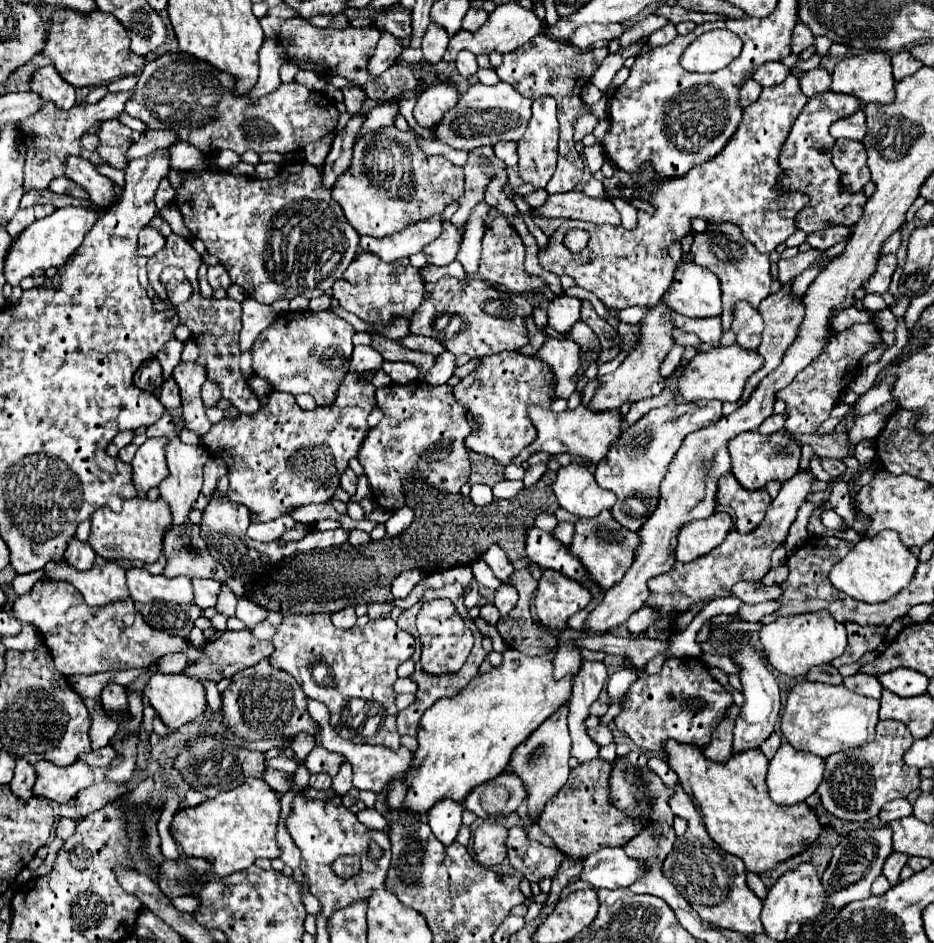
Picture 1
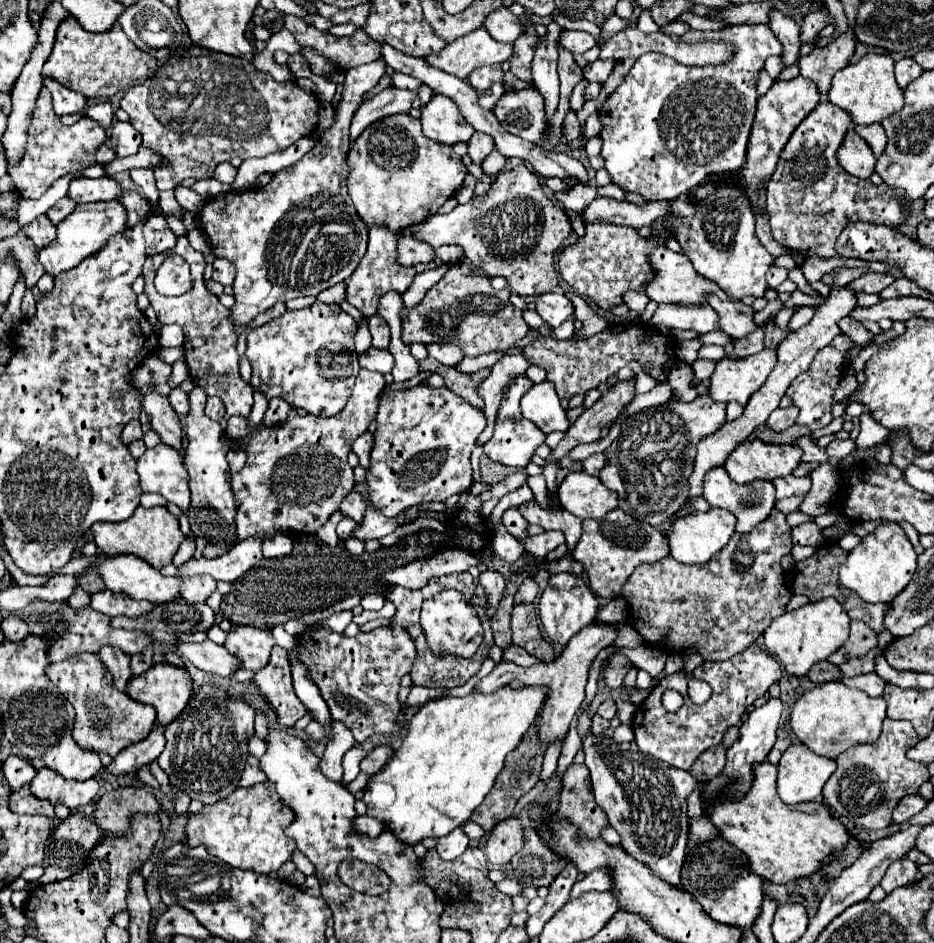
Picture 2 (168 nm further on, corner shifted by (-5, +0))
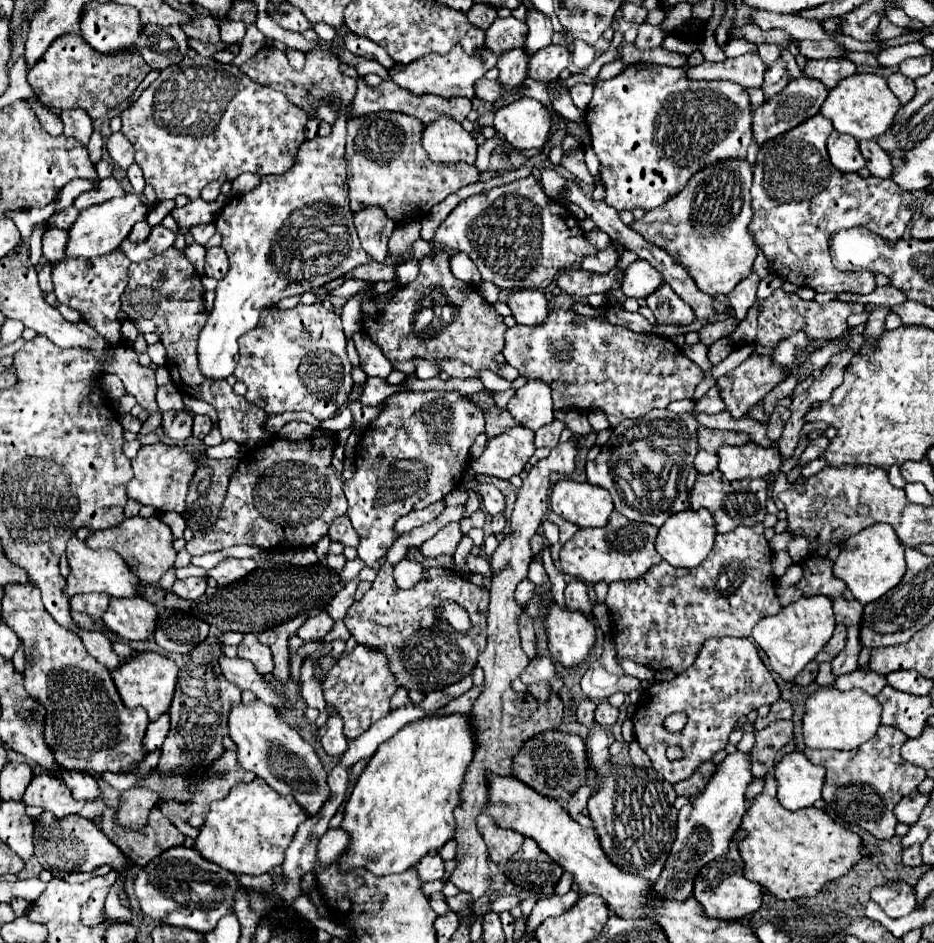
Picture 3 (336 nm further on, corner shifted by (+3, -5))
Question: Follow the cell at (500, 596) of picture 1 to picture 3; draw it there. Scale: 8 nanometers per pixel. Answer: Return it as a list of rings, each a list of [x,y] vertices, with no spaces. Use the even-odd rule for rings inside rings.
[[[528,579],[520,581],[518,587],[516,587],[516,601],[518,601],[518,605],[524,607],[532,599],[534,593],[536,593],[536,585],[532,581],[528,581]]]

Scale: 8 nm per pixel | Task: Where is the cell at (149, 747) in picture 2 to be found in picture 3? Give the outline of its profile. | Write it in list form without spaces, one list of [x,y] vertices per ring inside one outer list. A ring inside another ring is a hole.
[[[162,713],[156,721],[152,721],[148,725],[148,731],[146,731],[146,737],[144,737],[144,747],[148,751],[154,751],[154,749],[162,747],[164,737],[168,735],[168,729],[170,729],[170,715]]]

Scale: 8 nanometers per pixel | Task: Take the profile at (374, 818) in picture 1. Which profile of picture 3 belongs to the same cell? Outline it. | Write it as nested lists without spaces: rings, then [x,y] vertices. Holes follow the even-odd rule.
[[[328,829],[320,841],[318,841],[318,853],[316,859],[322,867],[328,867],[330,863],[336,861],[336,857],[340,857],[340,853],[344,851],[344,845],[348,845],[348,837],[342,829]]]

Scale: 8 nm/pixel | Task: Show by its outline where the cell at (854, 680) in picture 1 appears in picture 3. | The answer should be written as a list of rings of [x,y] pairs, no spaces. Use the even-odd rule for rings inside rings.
[[[856,669],[844,677],[838,677],[834,681],[834,687],[840,689],[840,691],[848,691],[848,689],[854,689],[854,687],[860,687],[864,689],[866,693],[870,695],[878,695],[884,685],[886,685],[886,677],[884,675],[878,675],[874,671],[862,671],[862,669]]]

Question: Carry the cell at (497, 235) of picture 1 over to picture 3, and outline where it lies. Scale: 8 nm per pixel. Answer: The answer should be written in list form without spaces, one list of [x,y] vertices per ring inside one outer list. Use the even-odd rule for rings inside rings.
[[[534,175],[516,179],[506,185],[492,187],[484,193],[464,199],[448,215],[448,219],[438,227],[434,235],[434,243],[450,251],[464,251],[478,265],[478,271],[482,273],[484,281],[492,281],[500,289],[510,289],[510,291],[516,291],[522,287],[524,289],[546,289],[562,269],[580,265],[584,257],[594,257],[598,253],[598,249],[592,247],[588,239],[584,237],[578,225],[578,219],[568,211],[568,207],[550,199],[542,191]]]

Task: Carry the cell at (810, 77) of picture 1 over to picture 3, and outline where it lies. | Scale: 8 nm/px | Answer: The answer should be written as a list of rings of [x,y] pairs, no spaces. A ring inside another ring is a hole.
[[[850,59],[844,61],[808,61],[804,75],[822,81],[828,89],[834,89],[844,77],[856,75],[856,65]]]

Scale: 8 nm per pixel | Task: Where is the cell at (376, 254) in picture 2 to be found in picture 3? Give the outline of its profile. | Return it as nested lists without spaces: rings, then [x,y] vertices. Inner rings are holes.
[[[374,205],[354,213],[354,227],[364,251],[370,253],[374,261],[384,261],[388,251],[388,237],[392,235],[396,221],[388,219],[384,209]]]

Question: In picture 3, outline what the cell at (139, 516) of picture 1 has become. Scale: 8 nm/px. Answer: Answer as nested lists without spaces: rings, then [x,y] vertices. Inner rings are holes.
[[[130,517],[124,519],[120,525],[112,527],[112,529],[104,529],[104,531],[94,531],[88,539],[86,545],[90,549],[112,549],[116,551],[124,563],[128,565],[128,569],[144,583],[158,583],[160,577],[174,565],[176,559],[176,551],[172,547],[172,531],[166,523],[162,523],[158,517]]]

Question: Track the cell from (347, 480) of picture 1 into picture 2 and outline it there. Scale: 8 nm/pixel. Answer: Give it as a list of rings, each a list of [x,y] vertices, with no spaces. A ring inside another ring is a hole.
[[[352,490],[352,492],[342,500],[340,512],[342,512],[344,516],[350,516],[350,518],[354,518],[356,522],[360,522],[360,520],[364,518],[364,512],[366,512],[364,498],[362,498],[356,490]]]

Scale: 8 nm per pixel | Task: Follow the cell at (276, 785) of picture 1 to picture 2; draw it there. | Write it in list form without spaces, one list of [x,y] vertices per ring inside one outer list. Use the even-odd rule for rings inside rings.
[[[250,756],[248,762],[246,762],[246,768],[242,772],[242,780],[240,780],[240,786],[254,786],[258,782],[266,782],[268,776],[260,770],[260,762],[258,758]]]

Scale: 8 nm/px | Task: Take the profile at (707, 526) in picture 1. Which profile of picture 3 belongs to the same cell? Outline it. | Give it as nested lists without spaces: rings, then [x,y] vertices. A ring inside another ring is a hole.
[[[686,509],[684,513],[672,515],[662,527],[656,537],[656,551],[662,555],[664,561],[668,561],[674,567],[698,567],[708,553],[714,547],[714,537],[716,537],[716,527],[714,527],[714,517],[706,509]]]

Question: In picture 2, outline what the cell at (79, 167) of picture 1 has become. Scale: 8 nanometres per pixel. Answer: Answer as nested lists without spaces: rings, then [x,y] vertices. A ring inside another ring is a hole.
[[[122,190],[122,194],[116,198],[124,208],[126,208],[126,220],[128,220],[128,226],[132,224],[138,224],[142,216],[148,214],[148,202],[136,194],[136,192],[130,192],[130,190]]]

